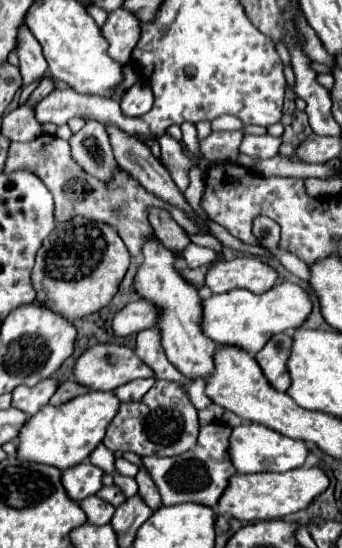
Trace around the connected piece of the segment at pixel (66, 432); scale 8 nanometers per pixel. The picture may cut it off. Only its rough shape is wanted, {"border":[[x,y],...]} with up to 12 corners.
{"border":[[113,391],[45,405],[19,431],[17,459],[83,463],[119,409]]}

